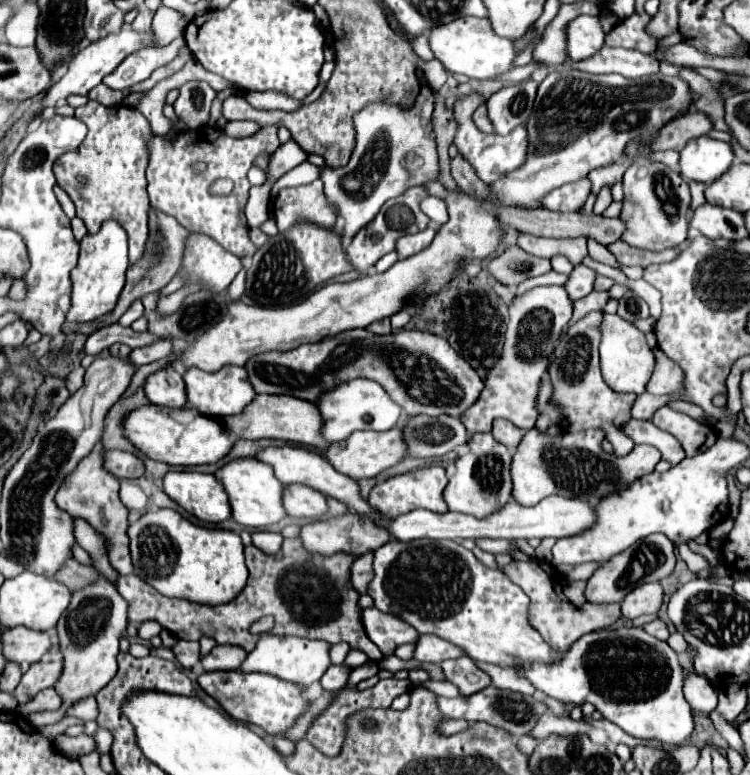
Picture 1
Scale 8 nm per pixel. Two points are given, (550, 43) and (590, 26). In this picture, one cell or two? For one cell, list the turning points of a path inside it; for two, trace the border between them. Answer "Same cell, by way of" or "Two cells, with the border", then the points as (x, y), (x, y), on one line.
Two cells, with the border (569, 60), (569, 55), (567, 52), (567, 24), (569, 22), (574, 21), (574, 19), (578, 18), (580, 15), (599, 16)

